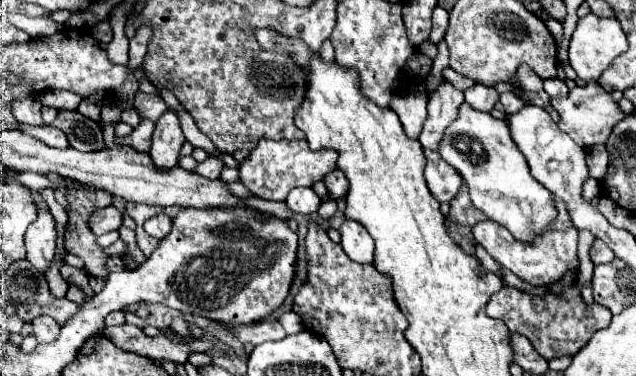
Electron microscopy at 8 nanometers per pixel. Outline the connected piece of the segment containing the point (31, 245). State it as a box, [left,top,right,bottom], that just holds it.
[26,210,54,274]

